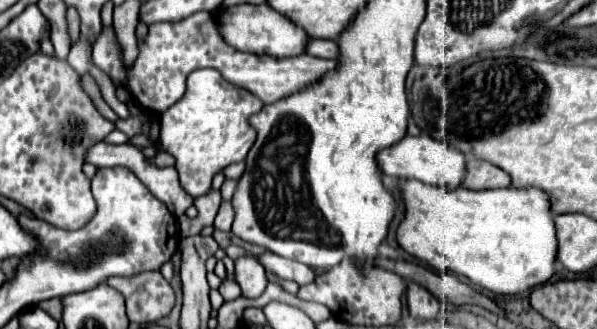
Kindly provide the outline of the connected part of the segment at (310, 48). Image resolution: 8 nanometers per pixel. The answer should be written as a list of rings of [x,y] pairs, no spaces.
[[[308,40],[306,52],[320,58],[338,58],[338,46],[334,40]]]

